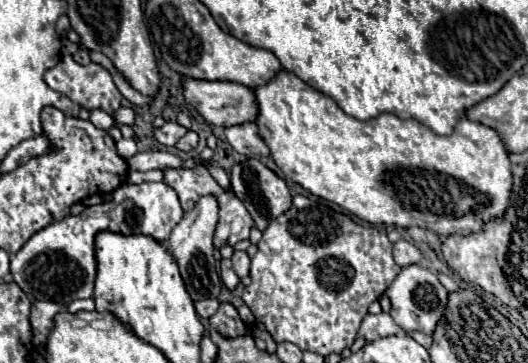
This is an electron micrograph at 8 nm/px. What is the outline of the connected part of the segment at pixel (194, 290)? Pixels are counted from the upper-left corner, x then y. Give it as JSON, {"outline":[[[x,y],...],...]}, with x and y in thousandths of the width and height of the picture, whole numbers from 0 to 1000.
{"outline":[[[386,537],[379,543],[367,576],[348,587],[345,609],[330,625],[318,658],[318,691],[330,702],[341,736],[341,758],[352,780],[352,796],[367,829],[413,824],[420,796],[420,774],[413,758],[413,719],[405,708],[405,664],[402,664],[409,620],[413,620],[413,598],[417,598],[413,548],[405,537]]]}

